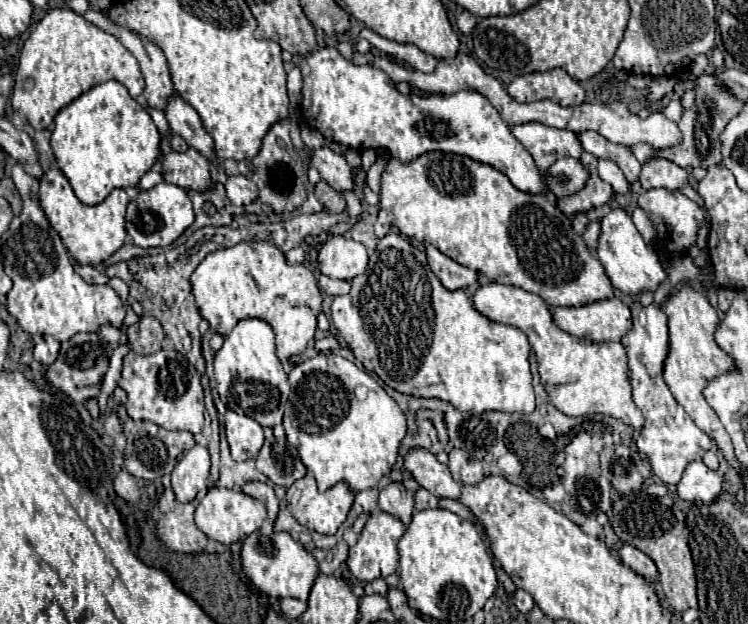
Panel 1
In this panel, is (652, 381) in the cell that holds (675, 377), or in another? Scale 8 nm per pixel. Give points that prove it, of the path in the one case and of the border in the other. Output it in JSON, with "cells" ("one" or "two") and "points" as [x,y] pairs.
{"cells":"two","points":[[667,324],[669,329],[669,351],[664,361],[663,378],[666,385],[670,388],[674,399],[686,410],[692,421],[699,427]]}

